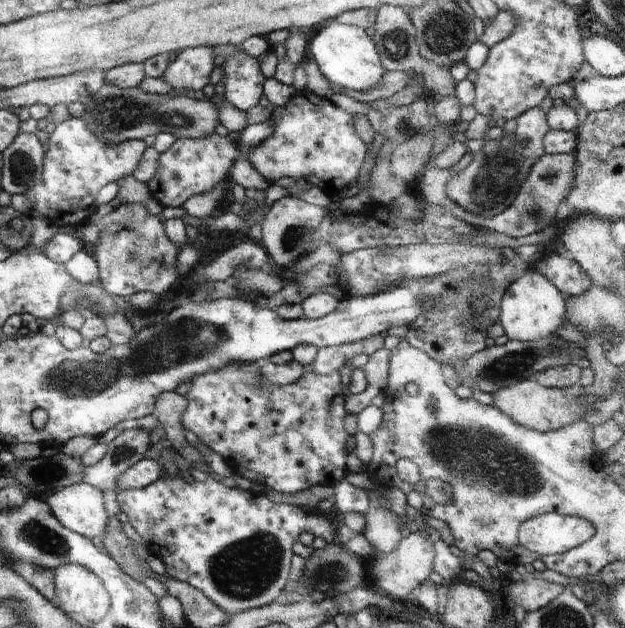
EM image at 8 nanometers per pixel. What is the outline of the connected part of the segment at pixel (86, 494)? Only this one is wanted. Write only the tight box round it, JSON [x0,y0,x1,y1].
[46,482,110,539]

